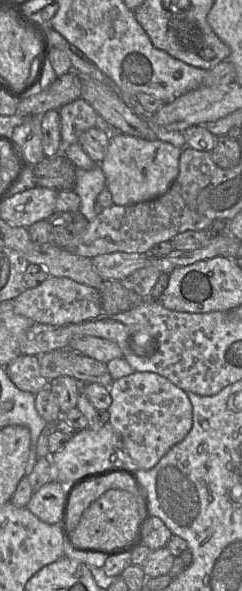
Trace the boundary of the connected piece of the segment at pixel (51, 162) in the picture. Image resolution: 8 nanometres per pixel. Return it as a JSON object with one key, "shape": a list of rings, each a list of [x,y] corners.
{"shape":[[[63,153],[44,157],[33,167],[36,186],[56,192],[74,191],[77,181],[76,170],[75,164]]]}

